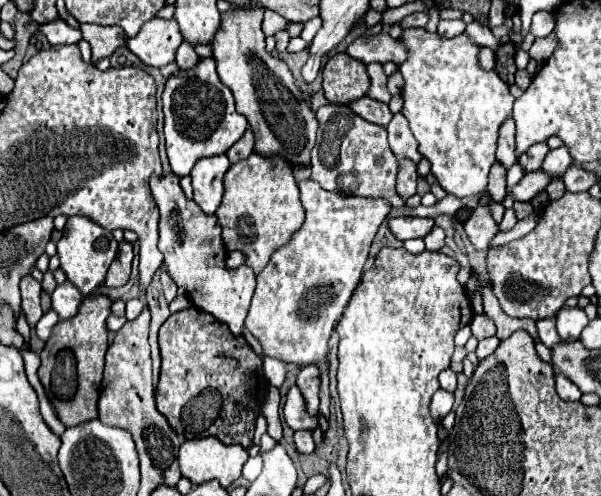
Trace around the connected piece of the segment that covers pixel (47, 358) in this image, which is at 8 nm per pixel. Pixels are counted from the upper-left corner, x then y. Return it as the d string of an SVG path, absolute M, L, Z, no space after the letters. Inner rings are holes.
M89 295L81 301L79 311L75 317L59 321L53 327L53 333L49 337L49 341L45 343L45 349L41 353L41 367L39 367L39 379L61 419L61 423L65 427L75 427L83 421L95 419L97 417L97 397L99 397L99 385L101 385L101 375L103 375L103 357L107 351L107 319L111 315L111 301L105 295ZM61 349L71 349L77 357L77 391L71 399L59 399L51 393L49 389L49 377L51 377L51 369L55 365L55 357Z

